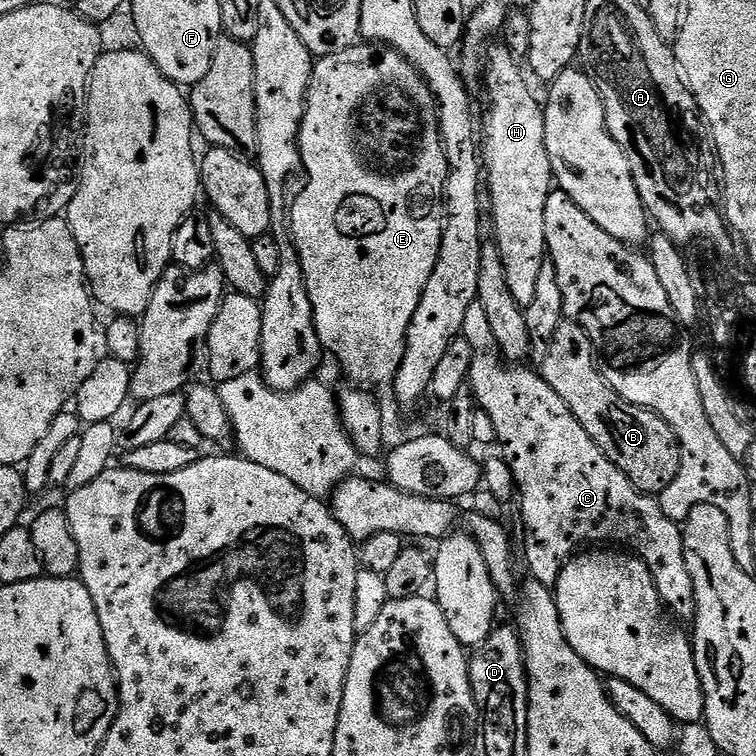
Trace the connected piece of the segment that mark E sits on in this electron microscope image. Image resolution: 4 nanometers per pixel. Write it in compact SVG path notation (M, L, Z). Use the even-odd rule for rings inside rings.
M361 42L355 44L350 50L319 57L312 65L312 81L308 87L308 105L304 108L304 121L300 127L300 153L304 163L304 188L292 201L290 209L290 219L292 222L292 237L296 243L296 249L300 255L300 265L306 274L306 290L310 294L310 306L314 310L314 322L316 323L316 333L320 339L321 349L325 353L333 352L336 360L340 363L340 368L352 379L351 383L356 386L367 386L376 390L379 384L391 385L398 374L398 366L402 366L402 354L404 353L404 343L406 342L406 330L410 330L410 318L414 318L414 310L418 310L418 302L422 302L422 290L426 290L426 282L430 282L430 274L434 274L434 266L438 262L438 254L442 246L444 237L444 217L446 215L446 205L444 202L444 187L448 177L448 159L444 153L444 140L440 137L440 110L430 86L425 82L424 75L412 65L402 53L394 48L389 48L379 42Z

